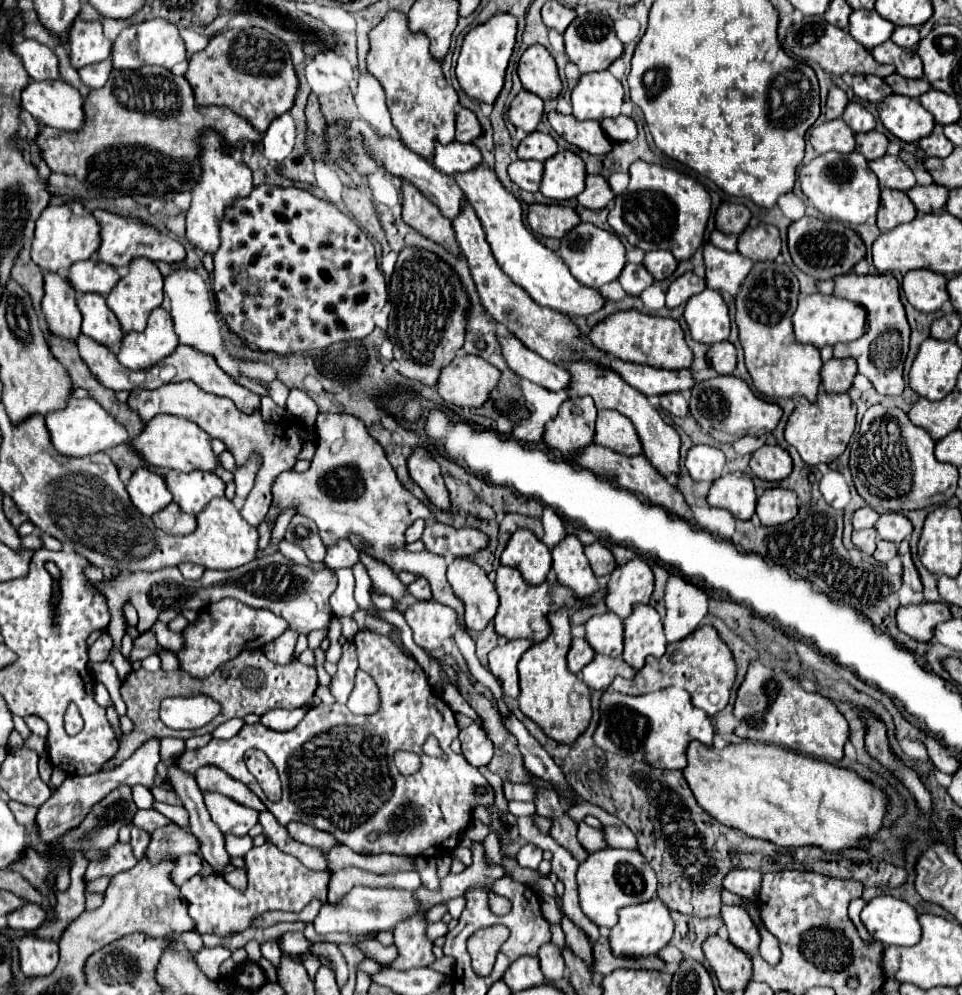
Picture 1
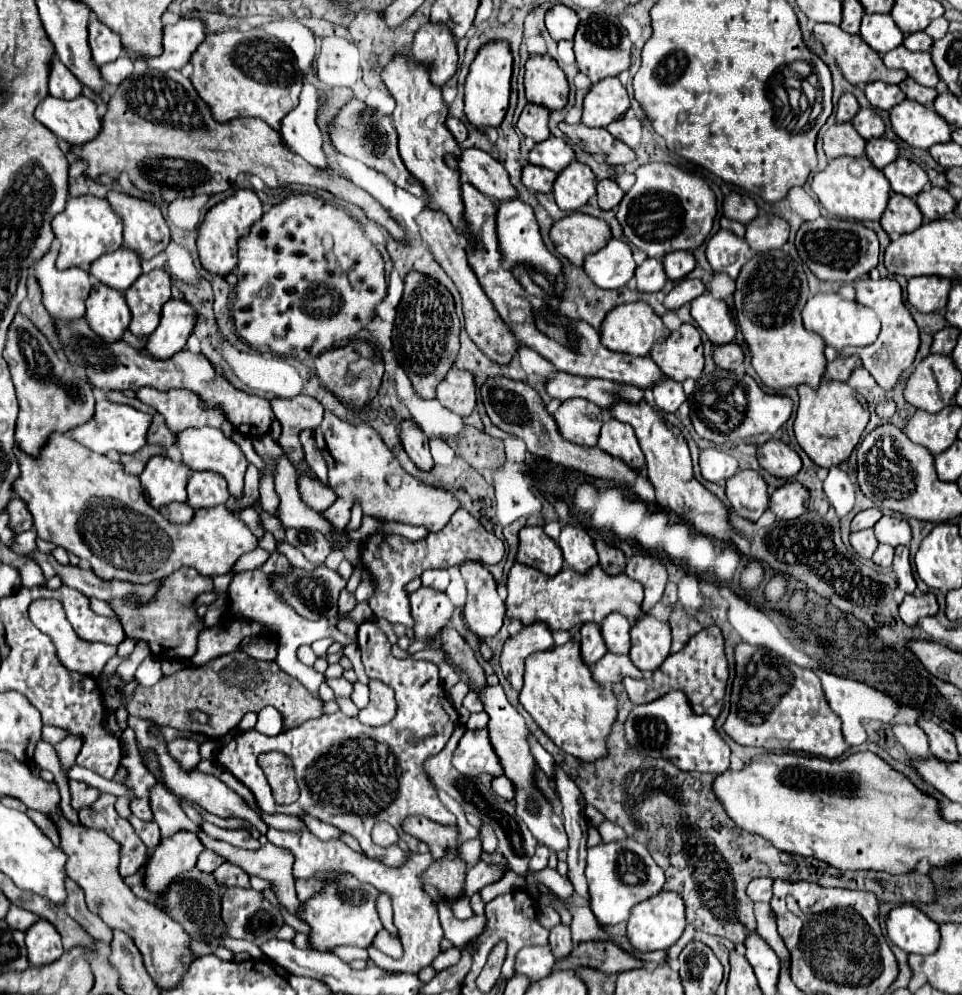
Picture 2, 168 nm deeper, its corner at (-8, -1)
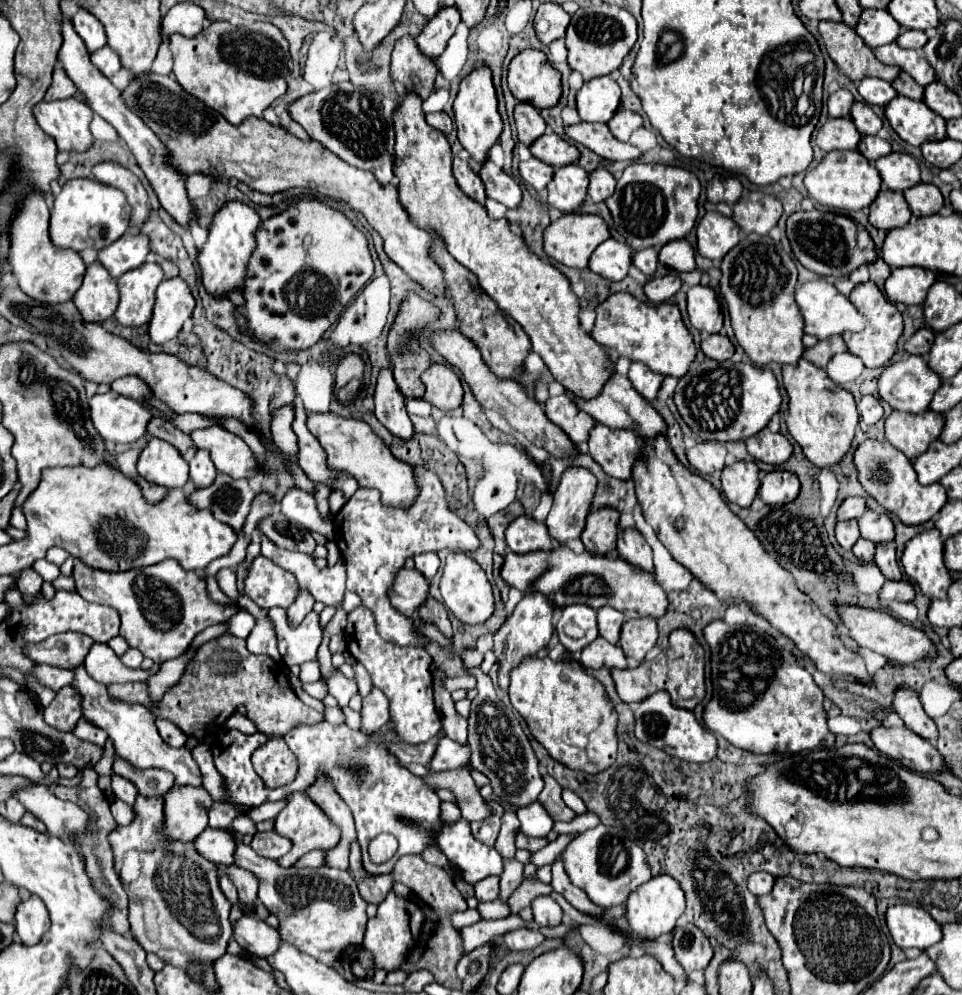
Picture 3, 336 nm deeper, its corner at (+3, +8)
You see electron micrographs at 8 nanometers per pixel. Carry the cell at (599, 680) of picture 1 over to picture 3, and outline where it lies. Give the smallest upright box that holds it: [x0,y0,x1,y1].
[580,636,626,668]

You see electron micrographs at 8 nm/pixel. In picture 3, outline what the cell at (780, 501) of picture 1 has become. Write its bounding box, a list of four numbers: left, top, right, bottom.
[758,470,800,506]

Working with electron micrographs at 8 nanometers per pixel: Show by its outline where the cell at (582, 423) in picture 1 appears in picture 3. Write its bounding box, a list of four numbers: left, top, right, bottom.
[546,394,596,448]

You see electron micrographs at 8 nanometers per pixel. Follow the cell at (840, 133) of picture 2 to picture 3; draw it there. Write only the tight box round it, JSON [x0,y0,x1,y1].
[816,118,860,152]

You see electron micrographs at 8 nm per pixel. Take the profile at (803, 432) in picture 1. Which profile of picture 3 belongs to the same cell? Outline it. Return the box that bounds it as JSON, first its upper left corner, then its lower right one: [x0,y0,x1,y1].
[784,358,858,468]

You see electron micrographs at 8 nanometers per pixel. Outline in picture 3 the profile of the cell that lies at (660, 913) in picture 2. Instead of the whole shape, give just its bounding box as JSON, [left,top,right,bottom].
[626,874,686,940]

